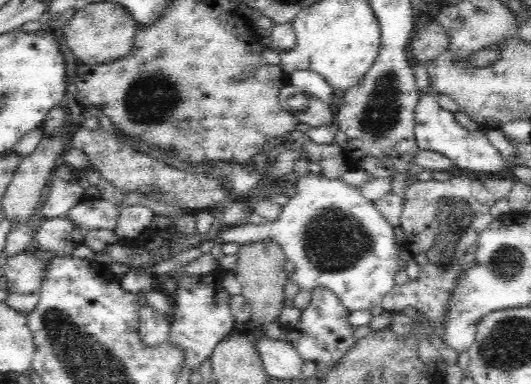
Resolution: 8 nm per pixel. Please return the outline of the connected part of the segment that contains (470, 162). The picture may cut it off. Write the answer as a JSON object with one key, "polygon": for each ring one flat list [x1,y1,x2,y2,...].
{"polygon":[[432,88,419,98,415,108,415,128,414,139,419,149,436,151,447,156,454,165,454,168,462,168,462,172,472,170,472,172,502,172,502,170,512,169,512,165,500,154,500,151,490,143,484,130,471,132,456,122,454,114,443,109,438,104,438,96]]}

